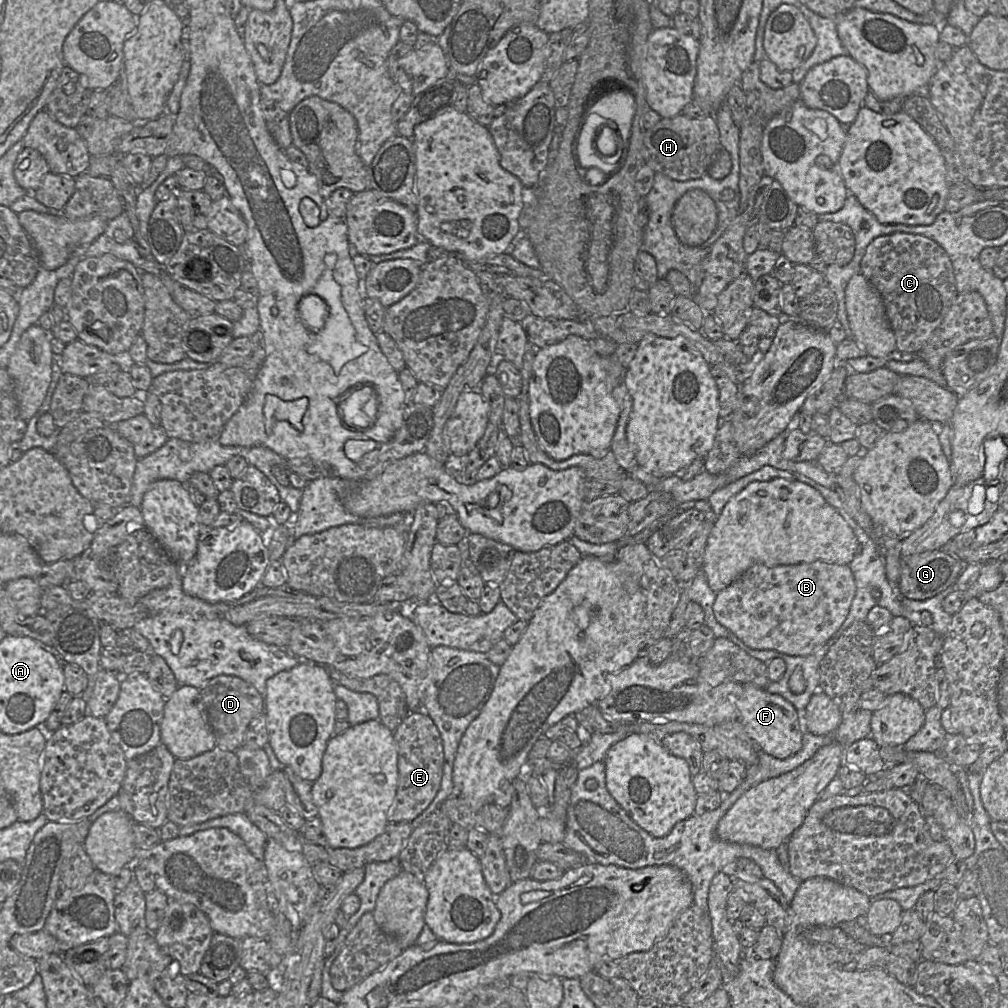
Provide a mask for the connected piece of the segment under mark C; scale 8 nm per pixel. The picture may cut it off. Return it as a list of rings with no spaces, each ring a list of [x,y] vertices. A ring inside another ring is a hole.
[[[895,232],[876,237],[866,248],[860,273],[879,293],[901,352],[917,353],[923,348],[958,294],[949,256],[924,235]]]

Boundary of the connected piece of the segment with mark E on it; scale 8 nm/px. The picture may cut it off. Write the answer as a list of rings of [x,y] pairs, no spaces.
[[[422,709],[408,714],[394,731],[394,740],[399,779],[389,822],[412,822],[432,803],[440,789],[444,766],[443,742],[436,725]]]

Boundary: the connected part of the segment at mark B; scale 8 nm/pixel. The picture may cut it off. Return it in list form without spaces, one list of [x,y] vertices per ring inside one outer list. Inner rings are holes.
[[[824,560],[774,567],[755,564],[728,587],[716,593],[713,611],[717,621],[750,648],[806,656],[838,631],[849,613],[855,592],[855,580],[849,565]]]

